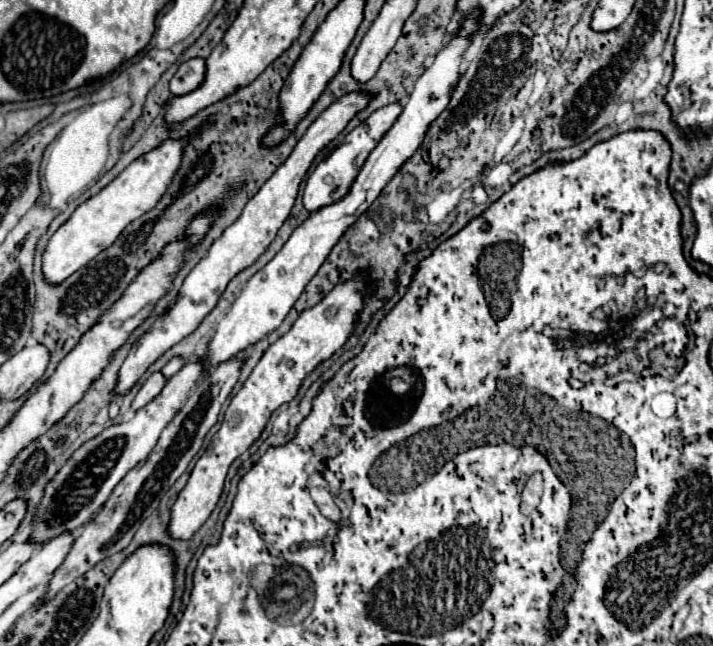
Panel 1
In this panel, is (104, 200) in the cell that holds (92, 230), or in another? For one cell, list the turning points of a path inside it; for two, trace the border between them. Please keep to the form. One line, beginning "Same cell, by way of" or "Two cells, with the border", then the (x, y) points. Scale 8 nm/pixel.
Same cell, by way of (101, 227)

